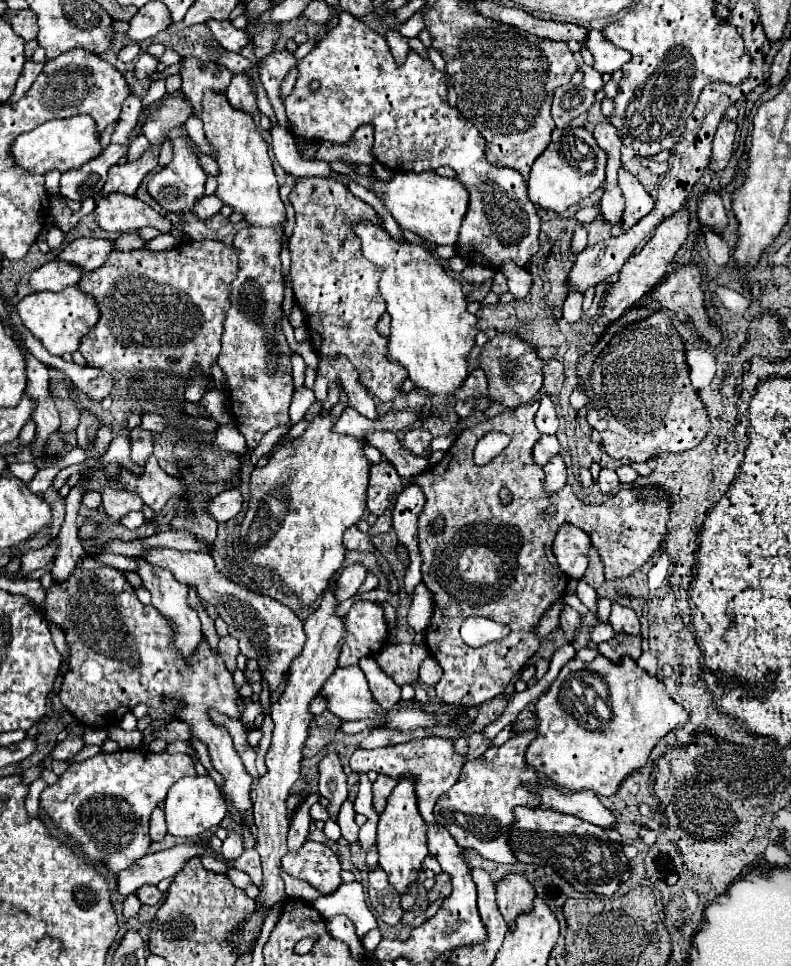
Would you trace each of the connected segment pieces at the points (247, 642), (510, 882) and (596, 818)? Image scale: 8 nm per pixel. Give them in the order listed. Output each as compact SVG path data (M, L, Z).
M160 548L160 550L146 550L140 556L148 564L168 568L176 576L176 580L188 584L190 588L194 586L196 592L200 594L200 598L214 604L216 610L220 612L220 616L224 618L224 622L228 624L230 636L238 638L240 654L244 654L246 658L258 660L262 676L268 680L270 690L276 690L276 686L282 682L284 672L290 668L290 662L302 652L302 646L304 646L304 634L300 634L300 636L296 634L298 618L290 608L282 606L280 602L276 602L268 596L254 594L254 592L234 584L232 580L228 580L224 574L220 574L216 570L214 560L208 554Z
M508 874L496 886L496 896L498 896L498 910L504 916L508 930L516 926L516 918L522 912L532 910L532 902L536 898L532 884L522 874Z
M538 786L538 792L542 796L544 806L552 806L552 810L562 814L572 814L576 818L582 818L590 824L602 826L602 828L614 828L616 816L598 800L594 792L560 792L558 788L550 786Z

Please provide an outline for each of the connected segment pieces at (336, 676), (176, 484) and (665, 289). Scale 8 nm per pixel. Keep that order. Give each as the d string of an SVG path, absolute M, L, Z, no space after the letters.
M358 666L336 668L318 694L328 702L326 710L340 720L368 720L380 716L378 704L372 700L368 682Z
M151 455L147 460L142 476L134 476L128 470L120 468L120 484L138 492L140 498L144 500L144 504L152 508L154 518L160 514L160 508L164 508L164 504L172 496L182 498L186 494L184 480L162 472L154 455Z
M690 262L690 264L684 264L684 266L678 266L674 274L670 274L668 278L664 278L652 292L652 300L656 300L662 308L670 310L676 314L676 318L682 322L682 324L690 324L696 332L696 336L708 346L708 348L716 348L720 342L722 342L722 334L720 330L710 322L708 314L706 314L706 306L704 306L704 292L700 288L700 268L696 262Z

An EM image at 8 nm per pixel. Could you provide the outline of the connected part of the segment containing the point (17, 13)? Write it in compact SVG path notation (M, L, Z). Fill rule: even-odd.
M6 10L4 20L14 28L14 32L24 40L36 40L38 34L38 24L36 24L36 14L32 10Z

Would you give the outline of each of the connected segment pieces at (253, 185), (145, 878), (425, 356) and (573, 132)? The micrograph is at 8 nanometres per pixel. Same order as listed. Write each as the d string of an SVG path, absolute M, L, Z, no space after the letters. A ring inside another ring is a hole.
M206 90L200 118L204 122L206 138L214 146L214 152L218 154L216 162L220 166L220 176L216 178L218 180L216 196L224 204L230 204L234 210L242 212L244 220L250 226L278 226L278 224L284 226L286 212L278 196L278 182L272 170L272 160L268 156L268 144L256 130L252 116L232 108L228 98L224 98L224 94Z
M202 838L192 844L178 844L174 848L146 854L136 860L130 868L118 872L118 892L122 896L136 894L138 888L146 884L158 884L164 878L174 878L190 858L202 856L204 848L210 844L210 838Z
M358 222L352 226L362 240L364 258L380 270L380 294L392 316L386 358L406 368L408 378L438 398L448 398L466 378L466 356L474 348L478 318L466 310L462 282L452 278L428 248L412 242L394 240L382 226Z
M564 128L554 130L552 140L546 150L536 158L530 178L528 178L528 198L552 212L564 212L570 206L578 204L582 198L588 198L604 184L606 172L606 152L596 144L594 136L586 128Z

